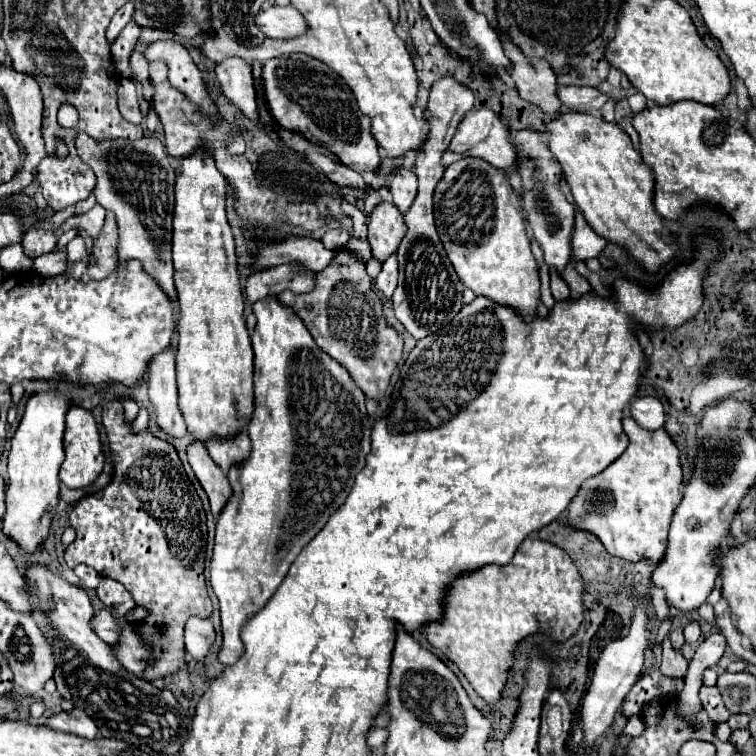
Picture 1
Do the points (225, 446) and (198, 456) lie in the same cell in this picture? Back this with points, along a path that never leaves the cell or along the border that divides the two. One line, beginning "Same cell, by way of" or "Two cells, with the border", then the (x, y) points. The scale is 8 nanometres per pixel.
Two cells, with the border (205, 444), (214, 463), (219, 465), (224, 470), (224, 473), (227, 474)

